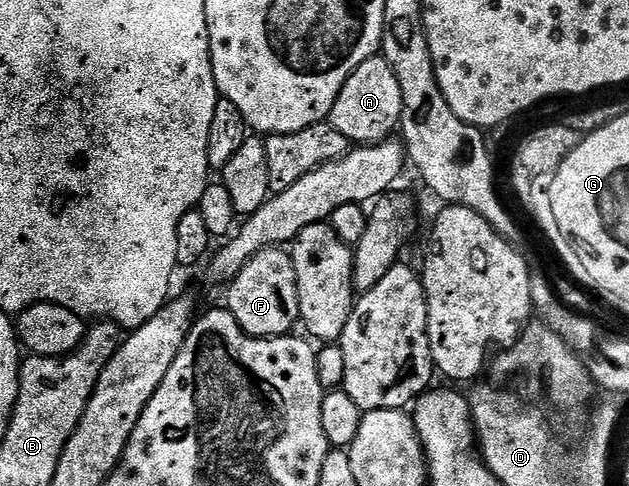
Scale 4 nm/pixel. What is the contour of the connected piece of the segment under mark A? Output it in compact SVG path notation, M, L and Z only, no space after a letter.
M376 55L365 59L365 63L349 75L345 87L341 87L341 95L337 95L337 103L333 103L329 123L345 135L348 143L379 145L399 129L402 110L401 83L397 83L397 75L393 75L393 67L389 67L386 59Z

